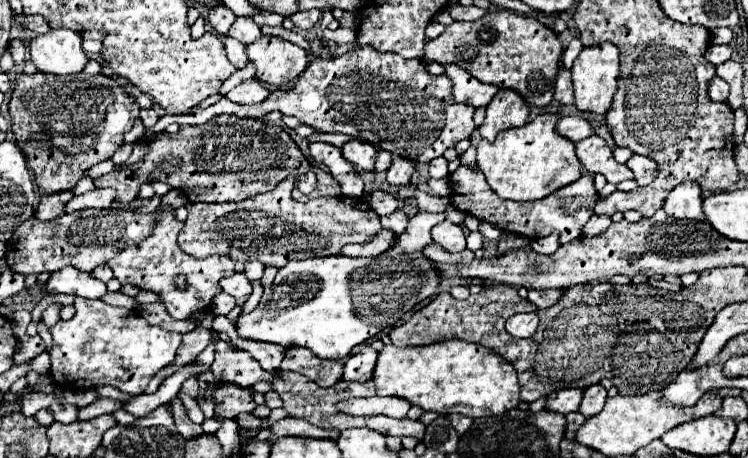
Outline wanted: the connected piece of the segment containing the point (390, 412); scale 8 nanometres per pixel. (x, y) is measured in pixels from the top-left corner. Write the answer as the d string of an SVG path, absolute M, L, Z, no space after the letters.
M358 397L358 399L344 399L336 403L336 409L346 415L386 415L386 417L396 417L404 419L408 413L408 403L404 399L392 399L392 397Z

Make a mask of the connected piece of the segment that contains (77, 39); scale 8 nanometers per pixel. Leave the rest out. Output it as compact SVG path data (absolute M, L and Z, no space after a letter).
M52 29L30 43L30 57L38 71L52 75L80 73L88 55L82 49L82 37L70 29Z

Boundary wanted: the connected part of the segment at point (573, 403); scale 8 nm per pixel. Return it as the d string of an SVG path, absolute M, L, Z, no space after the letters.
M562 389L562 391L554 391L550 395L546 395L546 411L554 411L554 413L570 413L570 411L578 411L582 401L582 391L574 391L574 389Z

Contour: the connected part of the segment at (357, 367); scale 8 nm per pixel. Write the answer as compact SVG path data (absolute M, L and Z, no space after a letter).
M364 345L360 353L348 357L348 361L344 365L342 379L344 381L358 381L358 383L370 381L372 379L372 367L376 365L376 355L378 353L370 345Z

